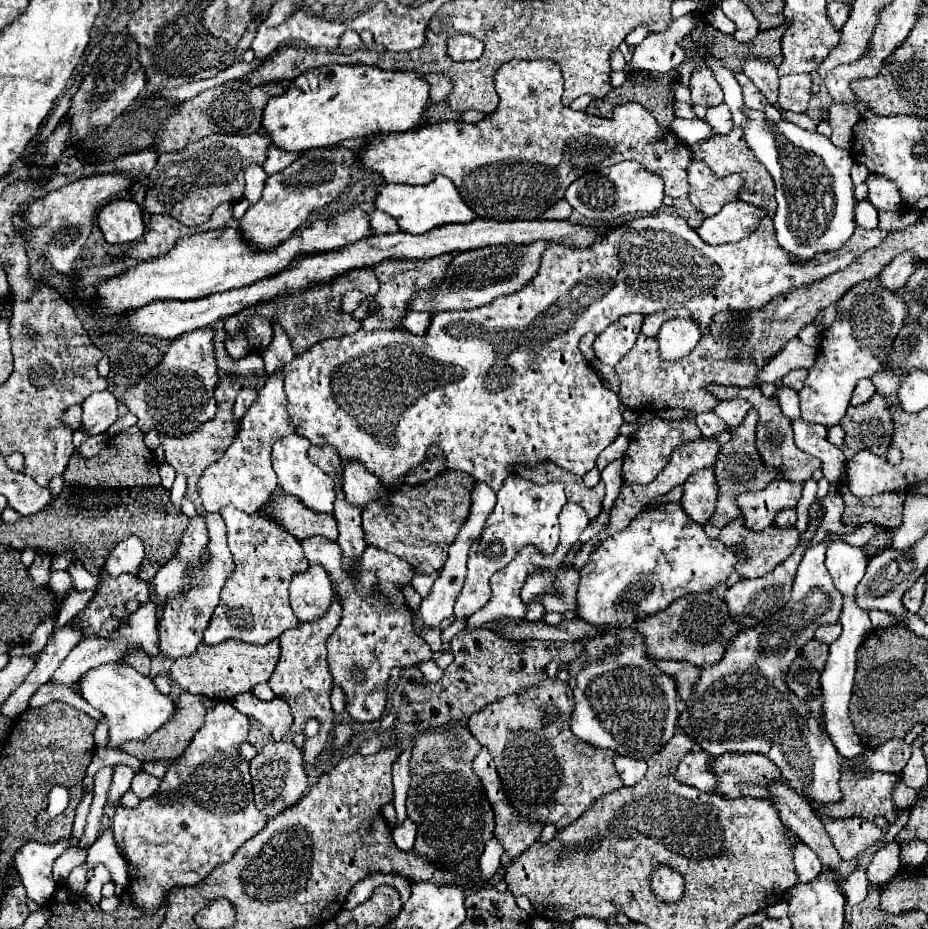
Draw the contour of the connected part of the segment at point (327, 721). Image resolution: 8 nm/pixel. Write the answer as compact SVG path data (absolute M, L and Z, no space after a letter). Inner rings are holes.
M334 596L332 606L324 616L320 616L314 622L302 622L296 630L286 630L280 634L280 660L276 664L276 670L272 678L268 680L268 686L274 690L278 698L284 698L292 708L292 730L284 736L284 740L292 740L294 734L302 734L308 718L318 718L322 722L320 734L316 738L308 738L304 744L304 764L308 770L314 770L322 758L322 754L328 752L332 742L332 728L334 728L334 710L330 706L330 690L332 690L332 674L328 666L328 654L326 654L326 640L332 630L336 630L338 622L342 618L342 608L338 596Z

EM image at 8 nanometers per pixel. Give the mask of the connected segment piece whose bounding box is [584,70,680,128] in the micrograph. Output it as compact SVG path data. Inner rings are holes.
M670 70L664 74L628 74L626 82L620 88L612 88L604 98L590 102L590 106L584 110L592 116L600 116L600 118L612 118L612 112L616 106L620 106L622 102L638 102L640 106L644 106L658 122L658 126L662 128L670 128L672 120L674 120L674 84L680 82L680 72L678 70Z

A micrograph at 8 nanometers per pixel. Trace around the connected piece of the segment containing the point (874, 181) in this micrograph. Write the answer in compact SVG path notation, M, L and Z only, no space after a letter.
M870 174L866 184L868 184L866 200L876 210L900 210L902 198L900 198L894 182L890 182L888 178L884 178L880 174Z

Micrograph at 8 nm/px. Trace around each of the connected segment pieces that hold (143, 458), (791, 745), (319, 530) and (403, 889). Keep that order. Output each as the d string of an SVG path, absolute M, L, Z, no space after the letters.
M136 426L128 428L120 436L114 436L108 446L104 446L96 456L84 458L82 454L74 452L66 470L64 480L66 484L90 486L90 488L134 488L134 486L156 486L160 484L158 476L158 460L154 458L152 450L144 444L144 434Z
M826 542L812 546L806 550L804 560L798 566L794 590L790 602L780 608L772 618L760 622L754 628L744 628L728 646L728 654L716 666L704 666L700 672L700 682L696 684L696 692L692 696L692 704L680 706L680 722L678 726L700 744L710 756L720 756L724 752L760 752L768 756L776 766L780 766L782 774L788 778L790 788L800 796L818 802L836 802L840 800L838 790L838 770L840 770L840 754L824 730L824 700L822 696L812 694L810 698L800 700L792 690L788 690L788 668L800 654L802 646L814 638L814 632L820 624L836 624L840 620L844 596L834 588L834 582L824 566L826 558Z
M288 494L276 498L272 506L262 506L262 510L268 510L298 540L316 534L326 536L332 542L336 542L338 538L336 520L332 514L316 514L312 510L306 510L304 506L300 506L300 502L296 502L296 498Z
M386 874L386 876L384 876L384 882L392 884L392 886L400 892L400 899L403 904L410 898L410 890L408 890L410 884L408 884L408 878L404 878L404 876L400 876L400 874Z

